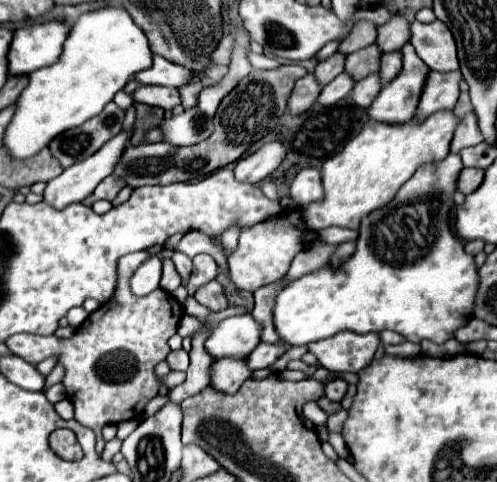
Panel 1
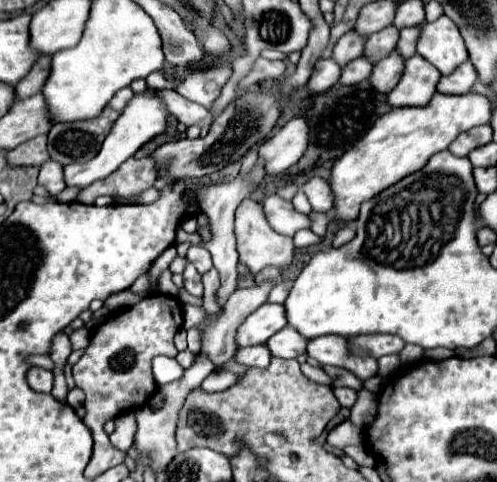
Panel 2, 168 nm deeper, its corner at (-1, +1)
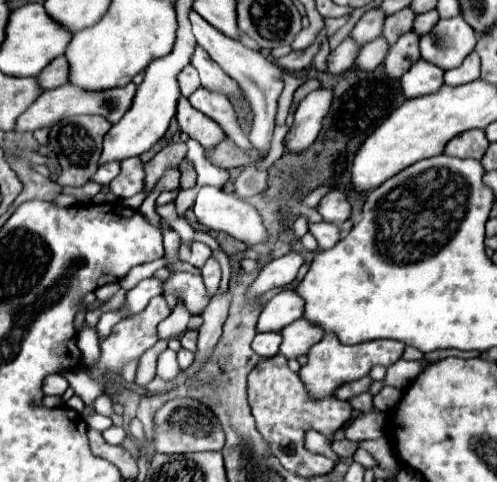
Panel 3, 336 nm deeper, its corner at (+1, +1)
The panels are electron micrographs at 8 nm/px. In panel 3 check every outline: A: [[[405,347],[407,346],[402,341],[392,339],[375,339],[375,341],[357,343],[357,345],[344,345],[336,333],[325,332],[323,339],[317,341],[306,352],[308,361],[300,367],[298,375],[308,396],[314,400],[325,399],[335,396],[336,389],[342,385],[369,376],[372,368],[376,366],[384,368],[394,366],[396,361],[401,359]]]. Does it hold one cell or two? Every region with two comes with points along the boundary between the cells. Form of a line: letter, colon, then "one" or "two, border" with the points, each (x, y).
A: one

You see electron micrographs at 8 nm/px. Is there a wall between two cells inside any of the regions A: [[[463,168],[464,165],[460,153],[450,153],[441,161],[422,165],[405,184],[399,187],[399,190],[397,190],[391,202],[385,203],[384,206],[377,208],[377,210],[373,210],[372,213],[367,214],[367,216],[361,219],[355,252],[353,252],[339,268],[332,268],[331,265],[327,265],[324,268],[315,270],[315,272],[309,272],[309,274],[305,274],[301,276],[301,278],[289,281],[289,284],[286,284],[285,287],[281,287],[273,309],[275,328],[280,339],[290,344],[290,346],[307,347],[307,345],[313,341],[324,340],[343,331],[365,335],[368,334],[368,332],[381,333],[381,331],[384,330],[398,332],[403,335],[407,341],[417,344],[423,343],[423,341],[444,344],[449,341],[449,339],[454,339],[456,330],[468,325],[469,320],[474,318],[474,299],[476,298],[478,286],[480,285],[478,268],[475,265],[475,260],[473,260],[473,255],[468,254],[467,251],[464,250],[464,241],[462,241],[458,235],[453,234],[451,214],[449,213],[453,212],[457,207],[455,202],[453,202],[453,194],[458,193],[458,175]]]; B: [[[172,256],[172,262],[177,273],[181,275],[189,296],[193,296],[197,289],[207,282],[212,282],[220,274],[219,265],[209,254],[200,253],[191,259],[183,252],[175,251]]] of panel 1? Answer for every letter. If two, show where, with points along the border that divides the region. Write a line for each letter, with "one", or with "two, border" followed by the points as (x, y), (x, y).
A: one
B: two, border (192, 259), (192, 270), (189, 274), (189, 279), (183, 284)

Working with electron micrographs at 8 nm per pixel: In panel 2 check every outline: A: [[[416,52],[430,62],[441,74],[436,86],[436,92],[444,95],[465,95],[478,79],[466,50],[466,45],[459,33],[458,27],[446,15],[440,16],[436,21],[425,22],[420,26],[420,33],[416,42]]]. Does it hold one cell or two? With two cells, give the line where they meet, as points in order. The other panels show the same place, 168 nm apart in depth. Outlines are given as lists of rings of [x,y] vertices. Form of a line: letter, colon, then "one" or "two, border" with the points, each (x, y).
A: two, border (468, 60), (464, 60), (450, 74), (441, 76)

